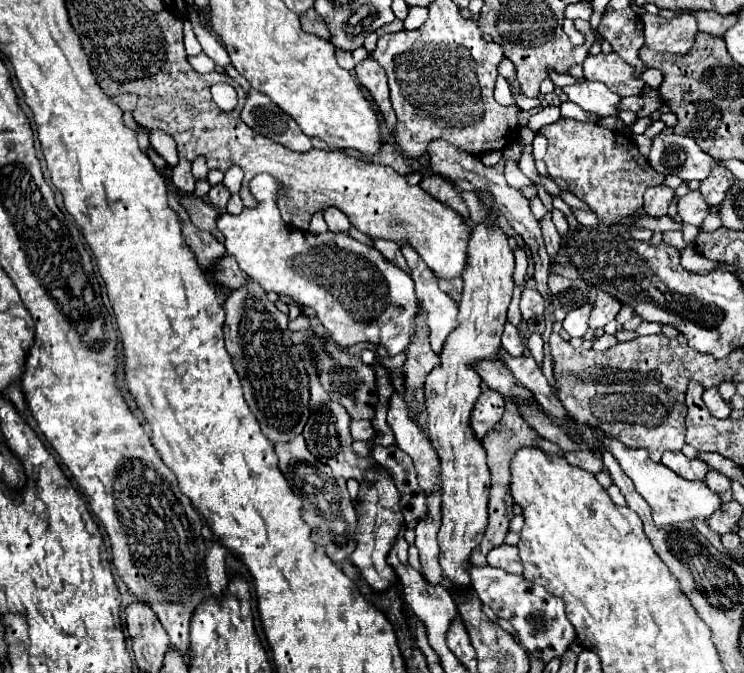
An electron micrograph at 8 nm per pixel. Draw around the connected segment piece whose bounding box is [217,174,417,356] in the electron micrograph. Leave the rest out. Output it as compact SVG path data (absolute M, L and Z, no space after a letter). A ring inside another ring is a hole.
M261 174L251 180L249 188L251 188L251 194L257 196L259 206L245 208L238 215L225 212L217 220L217 230L225 236L227 254L237 260L239 268L249 278L259 282L265 292L277 292L293 298L293 302L299 306L313 308L321 324L327 328L327 332L333 336L335 342L343 346L353 346L357 342L381 344L385 346L389 356L405 352L407 344L413 342L415 318L417 318L415 316L417 298L415 298L413 280L409 278L409 274L399 266L395 266L391 260L387 260L373 246L361 244L359 240L351 238L347 232L325 232L319 236L305 232L305 238L291 238L289 225L283 221L278 206L275 206L275 196L277 196L275 180L267 174Z

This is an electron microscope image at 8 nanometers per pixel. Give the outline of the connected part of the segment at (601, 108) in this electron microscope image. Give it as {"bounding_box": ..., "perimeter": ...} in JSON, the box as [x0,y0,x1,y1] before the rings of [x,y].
{"bounding_box":[563,82,621,118],"perimeter":[[[583,82],[583,84],[565,86],[563,92],[569,96],[571,102],[579,104],[585,112],[591,112],[591,114],[595,114],[599,118],[619,114],[621,98],[615,92],[611,92],[605,84]]]}

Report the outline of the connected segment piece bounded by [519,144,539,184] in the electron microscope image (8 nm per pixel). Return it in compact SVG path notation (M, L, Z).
M523 144L523 148L525 148L525 152L523 152L523 158L519 160L519 168L521 168L535 184L539 184L537 170L535 170L535 158L533 158L533 154L531 154L531 146L525 146L525 144Z

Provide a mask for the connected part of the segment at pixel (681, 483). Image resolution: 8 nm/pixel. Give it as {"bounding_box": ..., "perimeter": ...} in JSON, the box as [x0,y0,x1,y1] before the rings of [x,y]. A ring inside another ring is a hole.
{"bounding_box":[603,438,723,528],"perimeter":[[[605,438],[603,444],[607,444],[607,448],[611,448],[613,456],[619,460],[623,472],[633,480],[635,490],[651,506],[651,510],[653,510],[653,522],[655,522],[657,528],[663,528],[667,524],[677,524],[677,522],[693,522],[693,520],[703,520],[705,522],[715,512],[723,510],[719,494],[713,492],[713,490],[705,490],[705,482],[685,480],[685,478],[677,476],[671,468],[653,462],[647,456],[645,448],[631,450],[631,448],[625,448],[625,444],[619,444],[617,440],[611,440],[611,438]]]}

